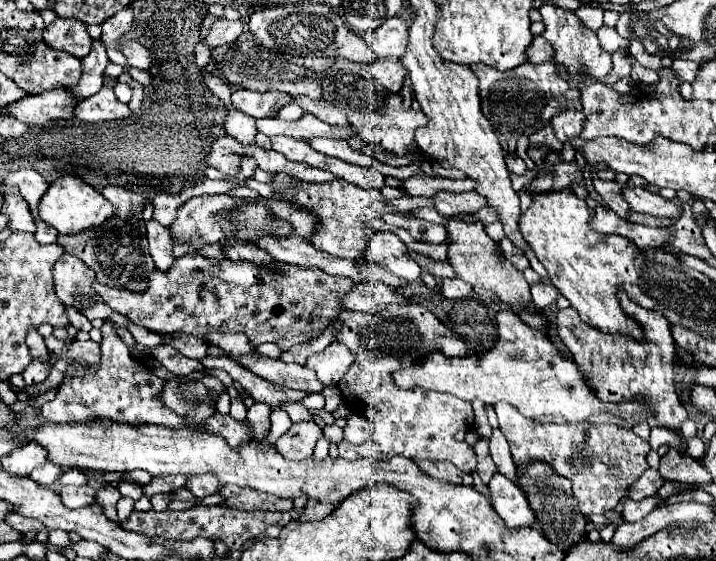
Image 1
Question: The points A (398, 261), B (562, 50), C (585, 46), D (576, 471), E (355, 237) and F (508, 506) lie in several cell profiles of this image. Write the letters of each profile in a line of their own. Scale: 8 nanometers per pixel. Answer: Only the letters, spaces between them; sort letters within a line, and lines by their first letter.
A
B C
D
E
F

